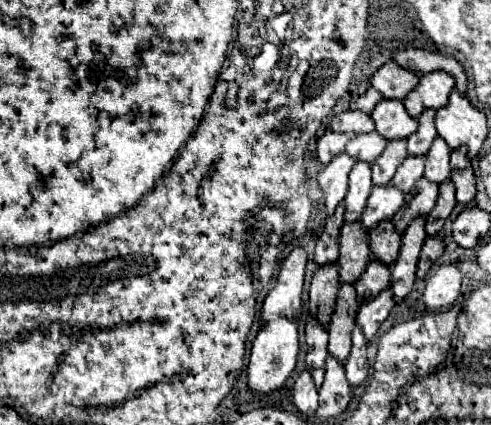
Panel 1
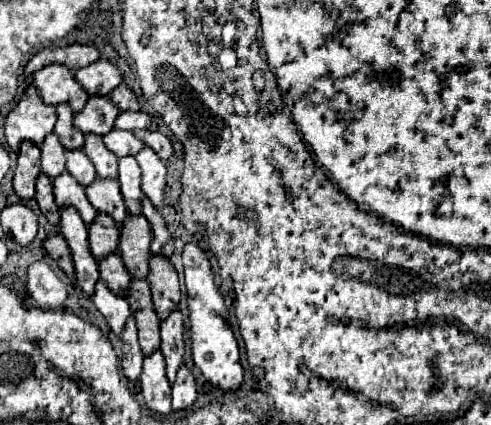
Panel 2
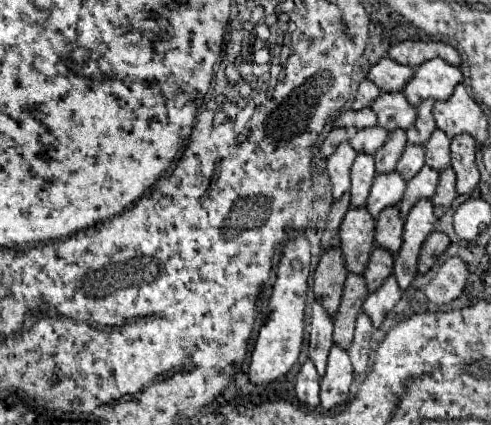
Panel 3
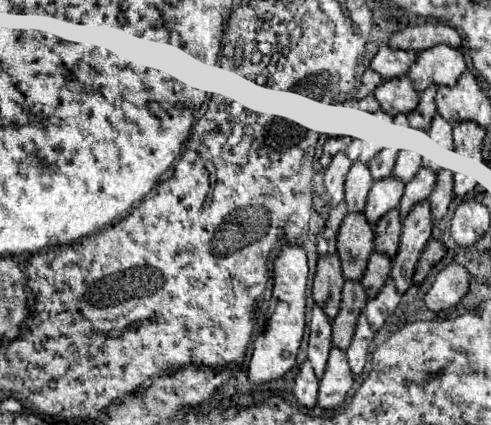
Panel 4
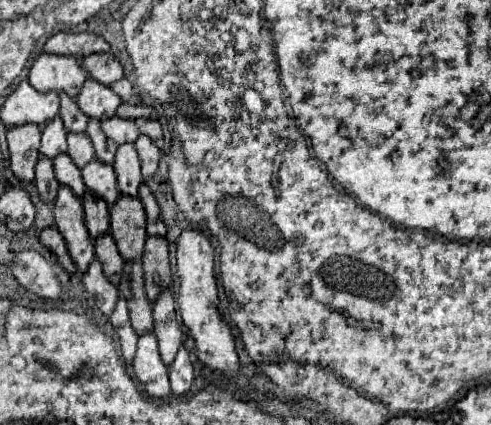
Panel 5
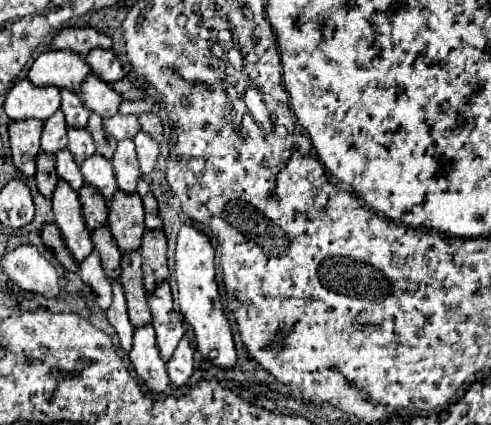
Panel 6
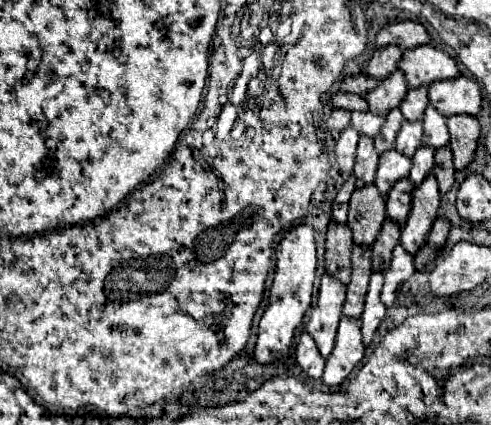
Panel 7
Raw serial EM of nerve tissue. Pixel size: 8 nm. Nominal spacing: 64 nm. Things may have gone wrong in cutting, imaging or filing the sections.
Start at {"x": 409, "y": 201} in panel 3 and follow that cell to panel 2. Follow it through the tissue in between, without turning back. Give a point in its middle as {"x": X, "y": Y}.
{"x": 68, "y": 194}

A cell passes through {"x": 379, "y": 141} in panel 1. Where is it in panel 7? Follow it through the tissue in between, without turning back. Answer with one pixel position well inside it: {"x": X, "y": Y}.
{"x": 366, "y": 124}

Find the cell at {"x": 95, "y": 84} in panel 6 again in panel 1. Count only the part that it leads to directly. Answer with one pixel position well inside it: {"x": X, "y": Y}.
{"x": 393, "y": 123}

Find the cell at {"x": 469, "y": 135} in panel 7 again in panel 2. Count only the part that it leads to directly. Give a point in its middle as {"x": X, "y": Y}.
{"x": 28, "y": 158}

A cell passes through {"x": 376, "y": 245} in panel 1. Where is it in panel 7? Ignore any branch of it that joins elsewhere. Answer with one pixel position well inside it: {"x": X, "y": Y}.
{"x": 399, "y": 202}

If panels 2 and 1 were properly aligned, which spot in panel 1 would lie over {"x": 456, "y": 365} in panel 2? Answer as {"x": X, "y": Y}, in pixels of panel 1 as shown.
{"x": 34, "y": 365}

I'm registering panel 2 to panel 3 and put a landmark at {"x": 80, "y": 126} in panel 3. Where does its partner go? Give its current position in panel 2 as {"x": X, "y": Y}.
{"x": 410, "y": 126}

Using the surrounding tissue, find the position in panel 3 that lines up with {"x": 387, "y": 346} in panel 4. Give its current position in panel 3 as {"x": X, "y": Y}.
{"x": 390, "y": 338}

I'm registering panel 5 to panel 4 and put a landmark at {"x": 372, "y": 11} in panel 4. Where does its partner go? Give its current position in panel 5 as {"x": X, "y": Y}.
{"x": 121, "y": 19}

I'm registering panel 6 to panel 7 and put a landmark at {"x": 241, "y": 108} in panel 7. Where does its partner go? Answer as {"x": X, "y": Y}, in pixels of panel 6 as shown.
{"x": 249, "y": 108}

